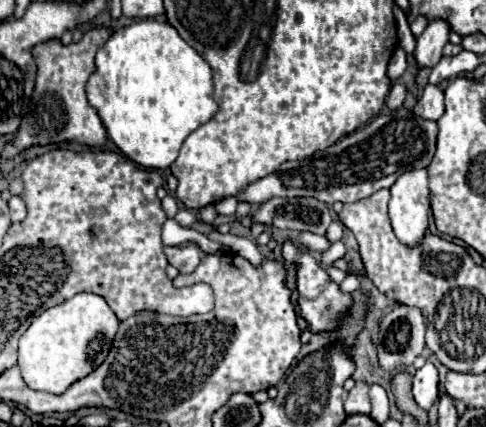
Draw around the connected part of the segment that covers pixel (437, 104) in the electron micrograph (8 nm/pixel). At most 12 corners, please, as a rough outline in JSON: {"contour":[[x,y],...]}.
{"contour":[[428,84],[414,114],[438,120],[444,114],[444,92]]}

